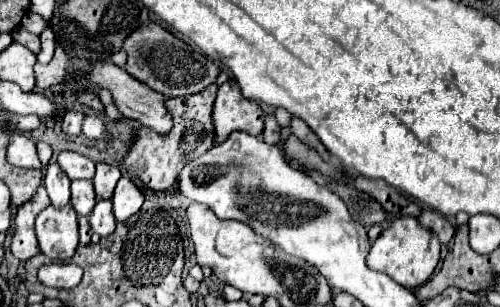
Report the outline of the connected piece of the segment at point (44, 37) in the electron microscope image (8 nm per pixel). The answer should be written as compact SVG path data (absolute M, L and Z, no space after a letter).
M48 24L40 34L40 52L36 54L36 60L40 64L48 64L52 56L54 56L54 32L52 32L52 26Z

